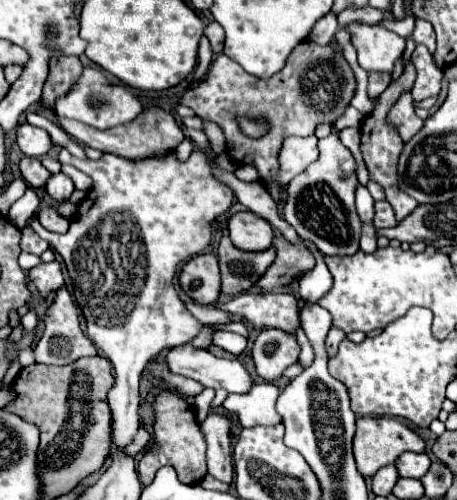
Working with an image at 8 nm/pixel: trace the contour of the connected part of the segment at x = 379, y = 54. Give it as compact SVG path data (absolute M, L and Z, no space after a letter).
M349 23L347 31L353 47L357 49L359 65L365 71L391 73L397 57L405 51L405 39L381 25L371 27L363 23Z

